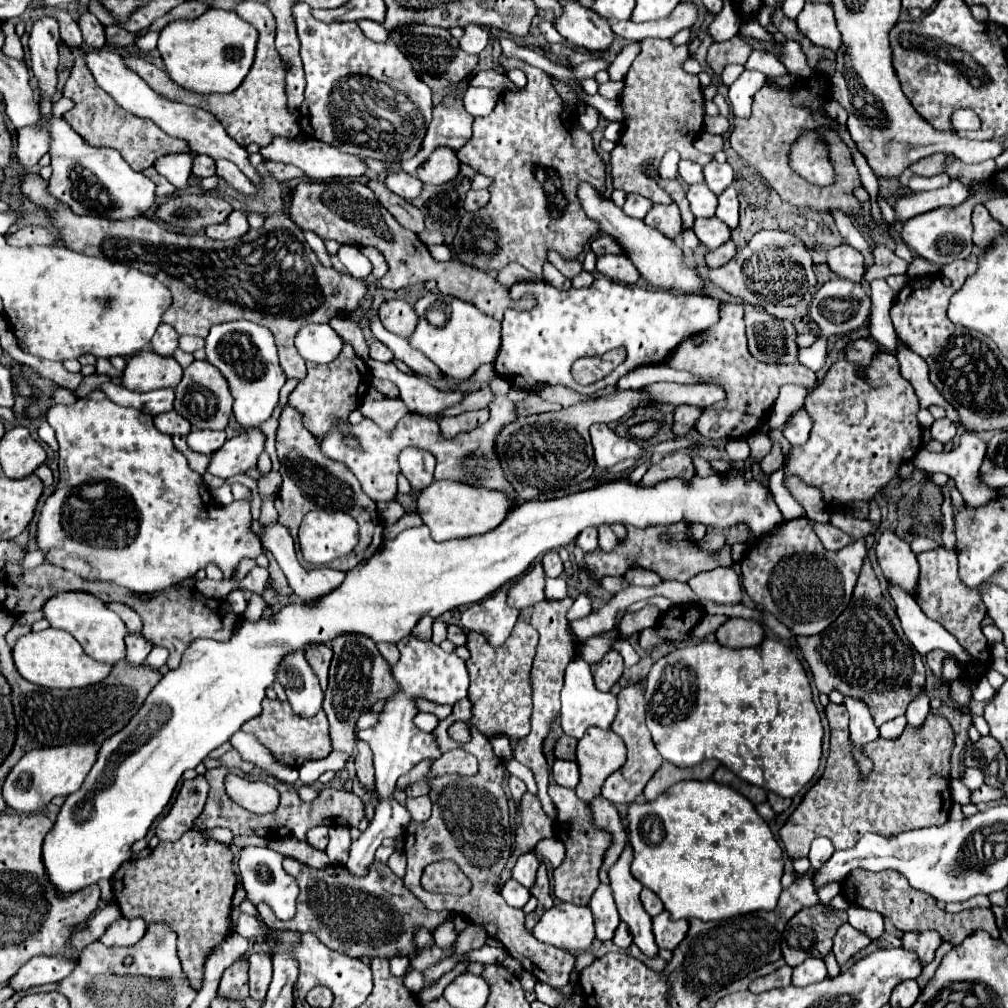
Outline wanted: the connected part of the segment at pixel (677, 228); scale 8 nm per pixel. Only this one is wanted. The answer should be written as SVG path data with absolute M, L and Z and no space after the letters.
M676 203L654 205L652 211L646 215L644 223L658 229L668 239L676 239L682 233L682 219L680 219L680 211L678 211Z

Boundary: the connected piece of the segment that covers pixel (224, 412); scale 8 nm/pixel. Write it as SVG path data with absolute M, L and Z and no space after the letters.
M194 361L184 369L184 377L176 387L174 411L192 423L194 429L226 429L232 415L232 395L224 375L208 361Z

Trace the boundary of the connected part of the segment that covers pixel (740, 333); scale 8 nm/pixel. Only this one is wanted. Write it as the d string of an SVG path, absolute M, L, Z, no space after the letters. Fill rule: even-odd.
M722 303L722 321L710 331L702 331L706 335L706 341L702 345L694 345L694 335L690 339L684 339L682 347L674 351L674 355L666 361L668 367L690 371L694 375L710 377L716 385L720 385L726 391L726 401L720 401L708 409L704 409L702 419L698 419L696 431L708 439L738 439L748 437L752 431L760 427L764 417L768 415L768 409L774 405L778 397L778 389L784 383L796 383L804 387L816 387L818 377L814 371L794 363L794 365L766 365L758 359L754 359L748 353L746 347L746 335L744 335L744 307L734 303Z

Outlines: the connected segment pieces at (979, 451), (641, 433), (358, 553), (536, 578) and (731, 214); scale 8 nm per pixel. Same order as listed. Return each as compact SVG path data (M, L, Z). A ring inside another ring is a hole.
M966 431L960 435L960 443L958 447L954 447L952 451L948 453L933 453L920 448L918 453L914 456L914 467L920 469L920 471L926 471L926 473L946 473L948 477L954 479L956 483L956 489L960 491L960 495L964 497L964 501L972 507L978 507L982 503L988 503L990 499L994 499L998 493L990 487L984 485L984 481L980 479L980 465L984 461L984 455L986 455L986 441L982 441L978 435Z
M648 421L648 423L642 423L642 425L634 425L634 427L630 429L630 435L640 437L640 439L648 439L648 437L652 437L656 431L658 431L658 423Z
M286 407L282 411L280 427L278 427L278 435L276 435L276 451L278 451L278 459L280 459L280 473L282 473L282 487L276 493L276 501L274 501L276 511L278 511L278 521L284 527L288 527L288 531L292 534L297 558L300 559L302 567L305 569L313 568L303 560L298 541L298 527L300 527L304 515L312 509L344 511L344 513L352 515L360 525L358 547L350 555L334 561L330 565L332 569L340 569L346 573L346 571L354 569L358 563L370 559L380 549L382 539L384 539L384 527L380 525L380 519L376 513L376 503L362 491L358 479L354 477L354 473L346 465L326 457L320 451L318 439L302 425L302 415L292 411L292 407Z
M536 561L526 575L514 581L508 589L508 605L514 609L526 609L540 601L544 601L544 569L542 563Z
M728 187L722 195L718 195L716 217L724 221L730 229L738 227L738 197L736 197L734 187Z

